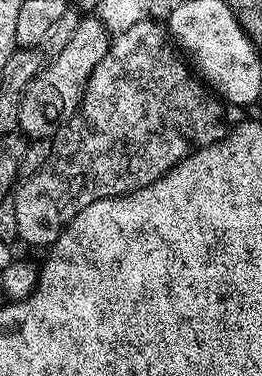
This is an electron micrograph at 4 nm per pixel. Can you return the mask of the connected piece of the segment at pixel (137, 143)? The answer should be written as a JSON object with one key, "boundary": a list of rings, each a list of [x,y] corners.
{"boundary":[[[155,20],[138,22],[137,24],[133,24],[133,28],[125,28],[125,32],[121,32],[112,37],[111,46],[105,52],[105,56],[101,56],[101,64],[97,64],[89,76],[83,97],[79,100],[78,110],[76,110],[75,115],[55,133],[55,137],[51,139],[51,155],[45,165],[39,169],[38,177],[40,179],[56,178],[55,195],[52,196],[51,202],[55,205],[56,212],[59,214],[65,213],[64,215],[68,213],[67,205],[69,205],[70,202],[72,202],[72,207],[74,207],[75,210],[80,210],[98,201],[99,198],[116,198],[122,194],[133,192],[137,188],[145,188],[149,184],[153,184],[157,181],[161,176],[165,176],[165,172],[169,172],[173,169],[173,167],[183,158],[187,157],[191,151],[198,150],[200,146],[207,146],[210,142],[216,142],[218,138],[223,137],[225,133],[225,125],[223,126],[223,109],[225,109],[224,103],[196,77],[192,67],[177,53],[176,47],[169,41],[168,31]]]}

